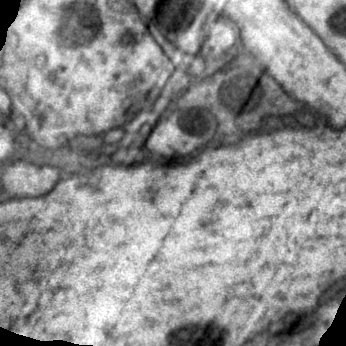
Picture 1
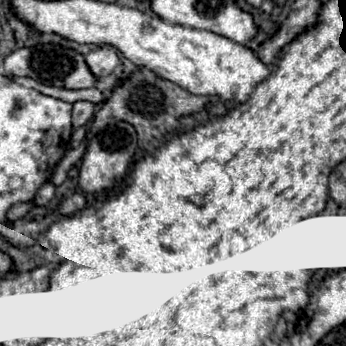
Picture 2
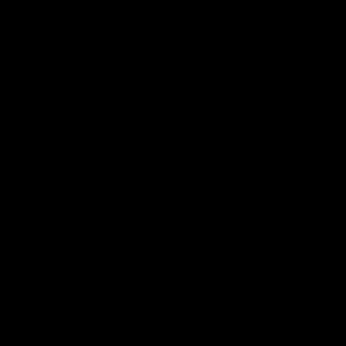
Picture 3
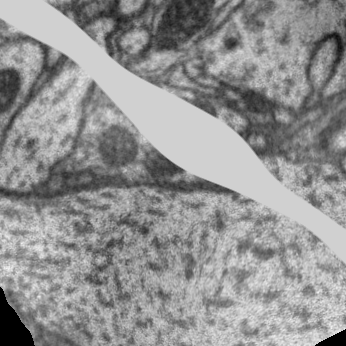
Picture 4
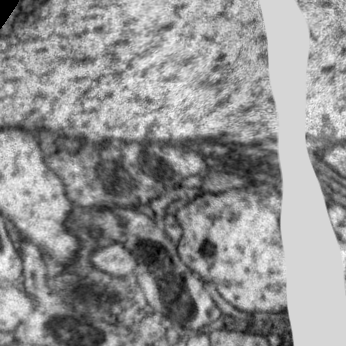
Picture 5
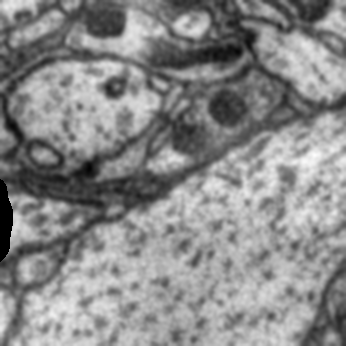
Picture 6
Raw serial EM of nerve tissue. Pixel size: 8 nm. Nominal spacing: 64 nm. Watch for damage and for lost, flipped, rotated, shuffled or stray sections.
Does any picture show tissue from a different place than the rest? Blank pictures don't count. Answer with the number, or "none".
none

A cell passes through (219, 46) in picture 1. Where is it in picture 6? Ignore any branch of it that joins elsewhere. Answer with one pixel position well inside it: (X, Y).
(193, 25)

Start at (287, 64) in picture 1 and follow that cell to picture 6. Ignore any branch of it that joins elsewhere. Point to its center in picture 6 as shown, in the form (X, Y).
(321, 77)

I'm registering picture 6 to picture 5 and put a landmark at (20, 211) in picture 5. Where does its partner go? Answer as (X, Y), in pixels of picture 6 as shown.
(278, 33)

